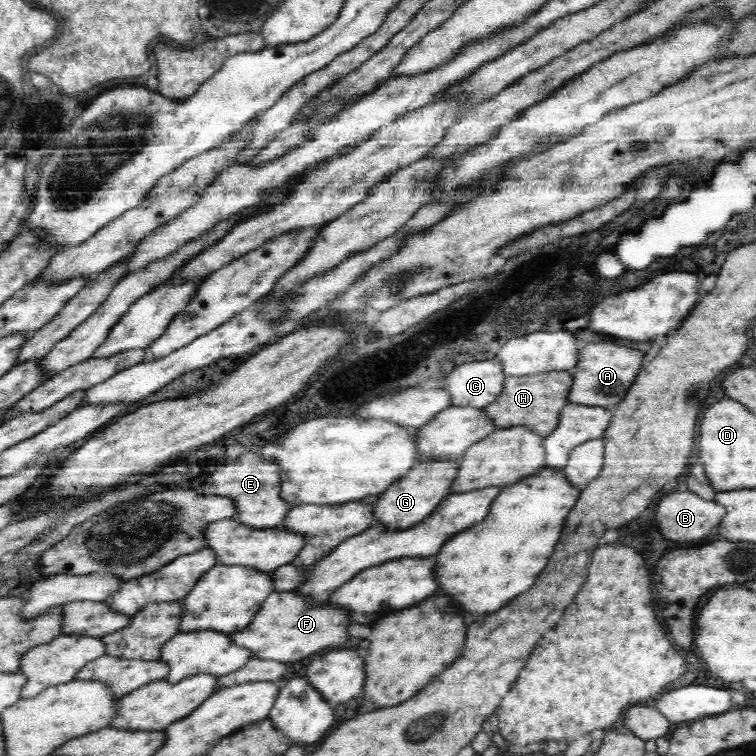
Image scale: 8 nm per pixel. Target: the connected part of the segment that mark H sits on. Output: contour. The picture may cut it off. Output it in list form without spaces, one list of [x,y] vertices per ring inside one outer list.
[[[550,371],[528,376],[505,376],[501,393],[492,401],[492,404],[488,404],[483,410],[496,428],[525,427],[532,433],[536,433],[537,436],[544,438],[557,427],[560,412],[568,404],[567,394],[572,383],[573,375],[570,371]]]

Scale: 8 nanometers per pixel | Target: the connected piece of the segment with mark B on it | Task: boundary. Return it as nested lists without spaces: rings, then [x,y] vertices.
[[[670,492],[660,498],[654,518],[662,536],[670,540],[696,540],[708,536],[725,514],[723,506],[692,492]]]

